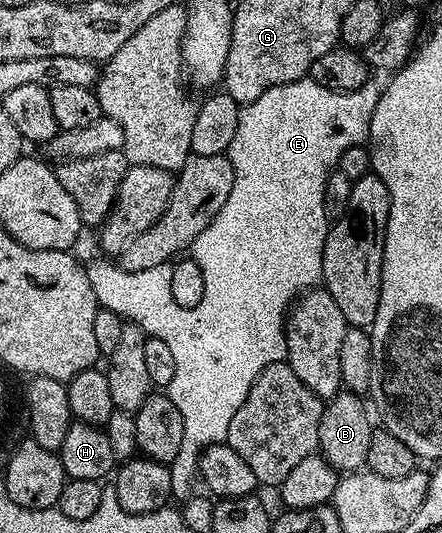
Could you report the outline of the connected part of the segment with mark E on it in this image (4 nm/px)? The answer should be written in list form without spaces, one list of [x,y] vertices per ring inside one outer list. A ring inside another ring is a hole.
[[[308,76],[279,84],[275,88],[267,88],[263,96],[254,102],[246,102],[241,106],[241,115],[239,116],[239,128],[235,128],[235,140],[231,140],[227,156],[231,160],[231,168],[235,168],[235,184],[231,184],[231,196],[227,196],[227,204],[219,208],[219,216],[199,232],[199,236],[193,241],[191,247],[191,257],[199,264],[199,269],[203,271],[203,300],[195,304],[195,308],[179,308],[175,304],[175,299],[171,297],[171,288],[168,281],[163,280],[162,267],[143,268],[143,272],[127,272],[122,270],[120,265],[109,262],[93,262],[85,266],[87,280],[91,280],[91,288],[97,297],[97,304],[100,309],[110,310],[121,315],[122,319],[131,321],[136,324],[141,331],[148,337],[163,340],[167,348],[171,348],[171,357],[175,360],[175,376],[171,376],[171,384],[167,388],[170,400],[179,408],[179,416],[183,416],[183,444],[179,448],[179,456],[168,463],[171,472],[171,492],[173,498],[184,500],[194,493],[193,481],[198,481],[197,465],[201,459],[201,453],[205,447],[213,445],[215,442],[225,442],[229,436],[229,425],[235,416],[235,412],[247,400],[247,392],[251,392],[251,384],[273,362],[286,361],[285,356],[285,320],[294,303],[307,290],[320,287],[322,285],[321,277],[323,276],[323,244],[329,235],[331,217],[324,208],[324,186],[327,180],[340,163],[343,152],[347,152],[350,146],[361,144],[369,137],[371,128],[371,116],[375,112],[375,104],[379,104],[379,96],[382,92],[380,85],[376,86],[376,81],[370,80],[363,84],[355,92],[331,92],[331,88],[323,88],[323,84],[315,84],[315,80]]]

